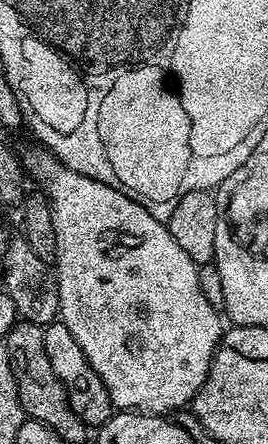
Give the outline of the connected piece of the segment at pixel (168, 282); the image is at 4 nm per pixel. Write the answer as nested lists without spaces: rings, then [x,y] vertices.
[[[43,146],[28,148],[22,152],[22,163],[24,171],[37,184],[39,191],[48,202],[48,208],[52,212],[54,220],[54,238],[56,239],[56,262],[54,273],[60,299],[59,319],[74,334],[74,342],[82,346],[82,354],[86,354],[86,362],[94,366],[94,374],[102,378],[102,386],[106,386],[106,394],[110,394],[110,402],[113,409],[126,412],[146,412],[154,416],[165,414],[176,414],[187,409],[192,399],[198,394],[198,390],[206,382],[208,371],[212,365],[212,359],[216,353],[216,347],[220,345],[222,327],[220,328],[221,313],[202,294],[202,286],[198,286],[198,265],[178,246],[174,234],[170,234],[165,221],[154,218],[134,198],[126,198],[114,186],[106,186],[106,182],[98,182],[94,178],[86,178],[86,174],[78,174],[70,170],[54,153],[49,152]]]

